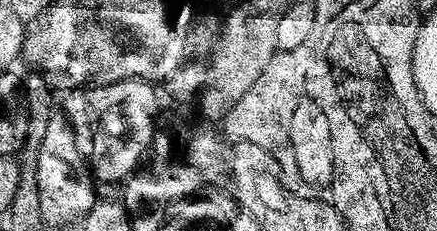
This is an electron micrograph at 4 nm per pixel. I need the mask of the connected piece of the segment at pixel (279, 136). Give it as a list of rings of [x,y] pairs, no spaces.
[[[313,44],[274,53],[268,67],[264,67],[264,75],[260,75],[260,79],[256,79],[256,83],[252,83],[244,95],[240,95],[237,103],[220,121],[225,136],[264,147],[264,151],[268,151],[268,155],[272,155],[280,167],[283,187],[301,197],[315,196],[316,189],[306,182],[304,175],[300,175],[300,167],[296,167],[296,155],[292,155],[292,139],[288,135],[288,127],[292,127],[292,111],[296,111],[298,104],[304,100],[308,67],[312,67],[313,58]]]

